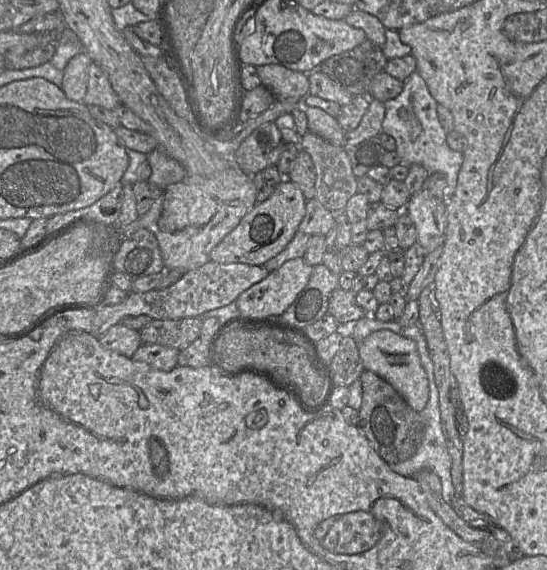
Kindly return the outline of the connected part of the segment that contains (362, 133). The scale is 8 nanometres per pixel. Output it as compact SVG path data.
M370 99L369 108L358 127L351 132L345 132L343 147L358 145L371 137L379 136L383 132L385 113L383 102Z

